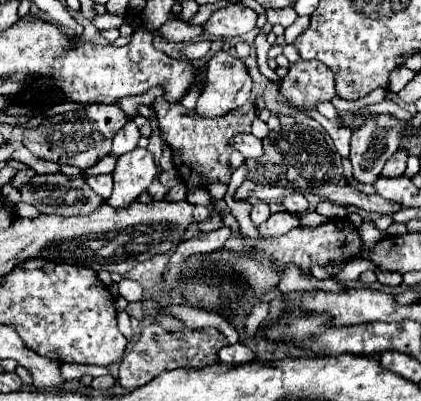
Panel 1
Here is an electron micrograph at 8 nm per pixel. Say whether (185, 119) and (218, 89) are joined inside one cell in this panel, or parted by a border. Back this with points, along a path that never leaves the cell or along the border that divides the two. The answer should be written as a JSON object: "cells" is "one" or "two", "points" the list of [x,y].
{"cells":"two","points":[[194,110],[197,114],[202,115],[202,117],[213,119],[225,116],[225,114],[229,114],[233,110],[238,110],[250,101]]}

